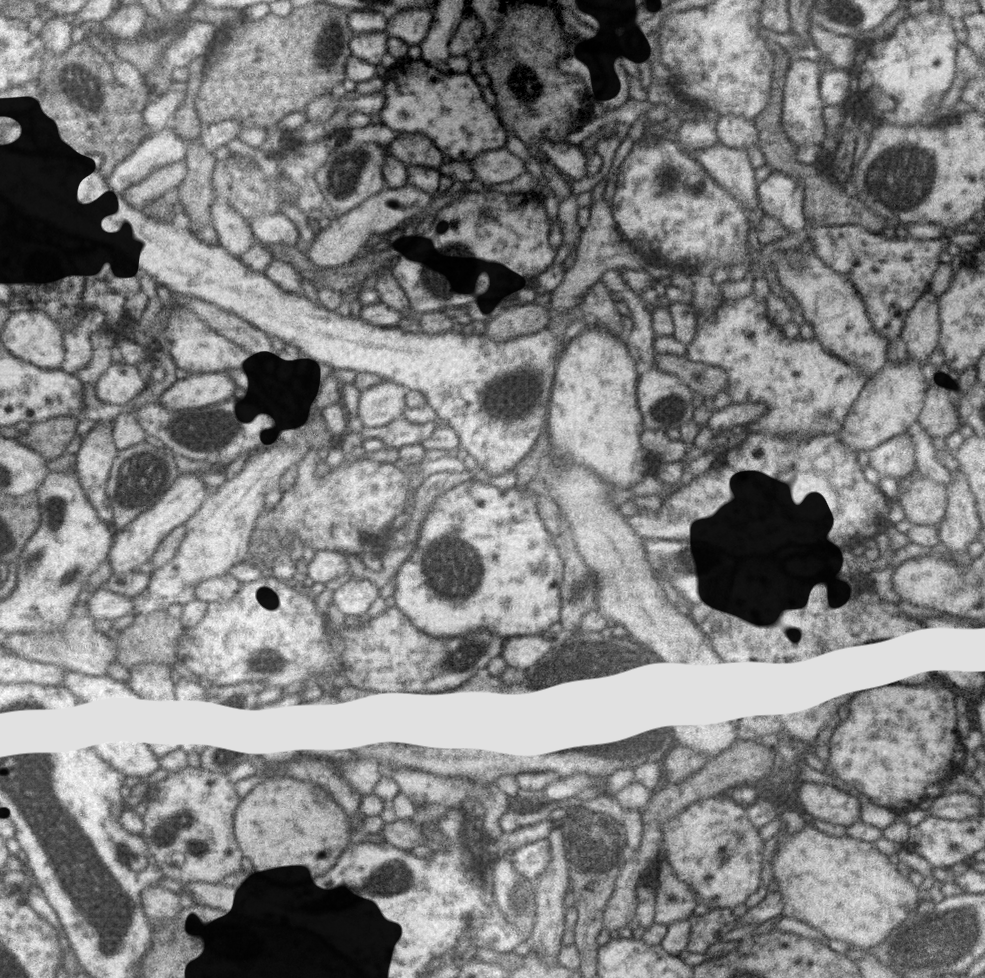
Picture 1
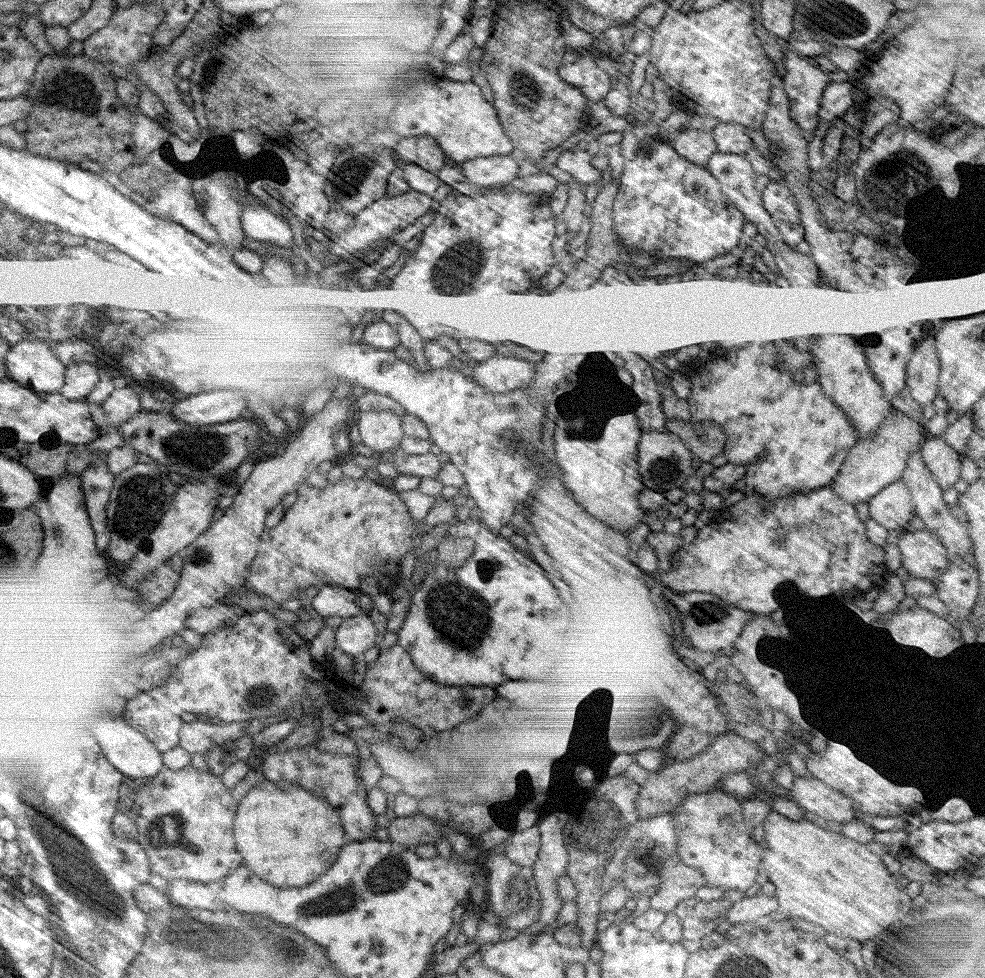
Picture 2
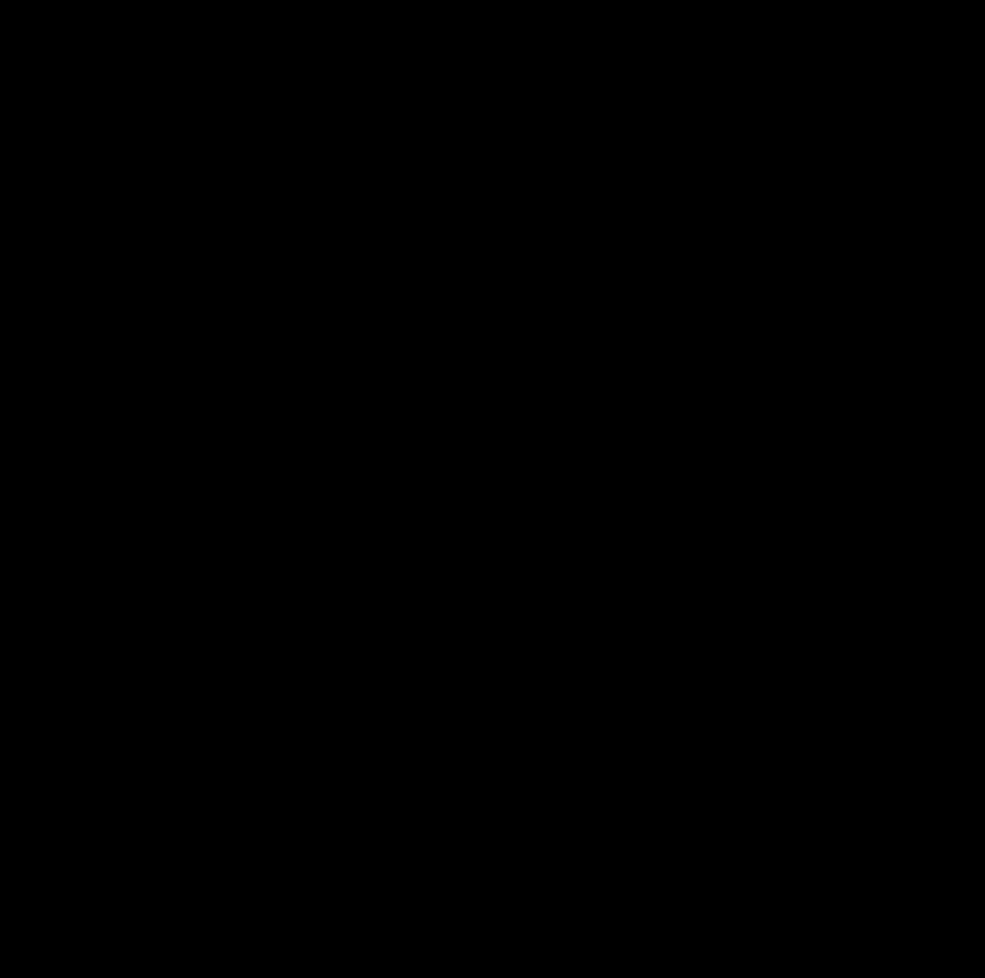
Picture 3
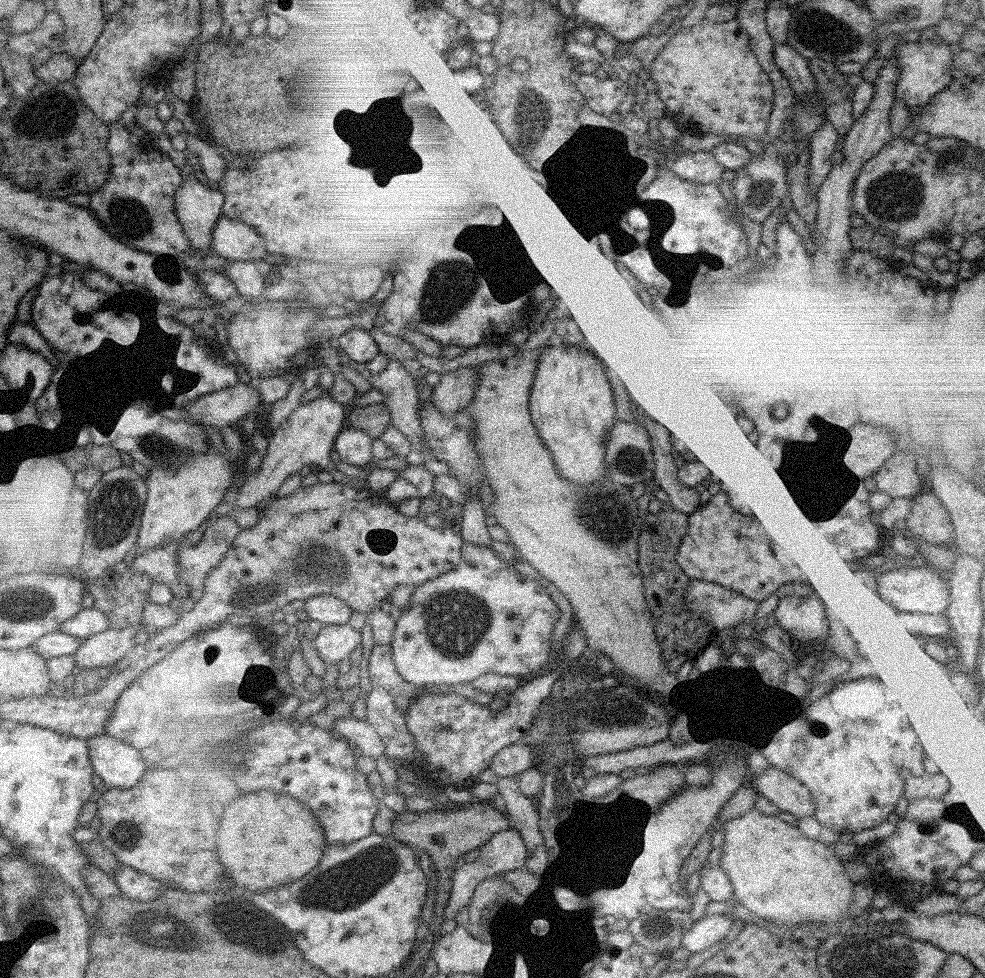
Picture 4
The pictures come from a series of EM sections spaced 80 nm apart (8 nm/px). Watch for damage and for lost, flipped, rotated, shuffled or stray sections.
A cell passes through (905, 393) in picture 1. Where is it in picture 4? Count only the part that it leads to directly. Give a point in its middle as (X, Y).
(861, 452)

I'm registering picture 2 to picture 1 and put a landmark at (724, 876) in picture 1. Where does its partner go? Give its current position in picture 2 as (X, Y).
(722, 864)

